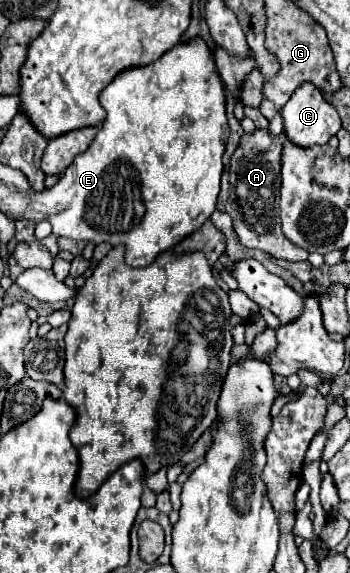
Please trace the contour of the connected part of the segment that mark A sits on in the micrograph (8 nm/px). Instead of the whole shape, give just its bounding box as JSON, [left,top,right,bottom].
[218,129,308,261]

